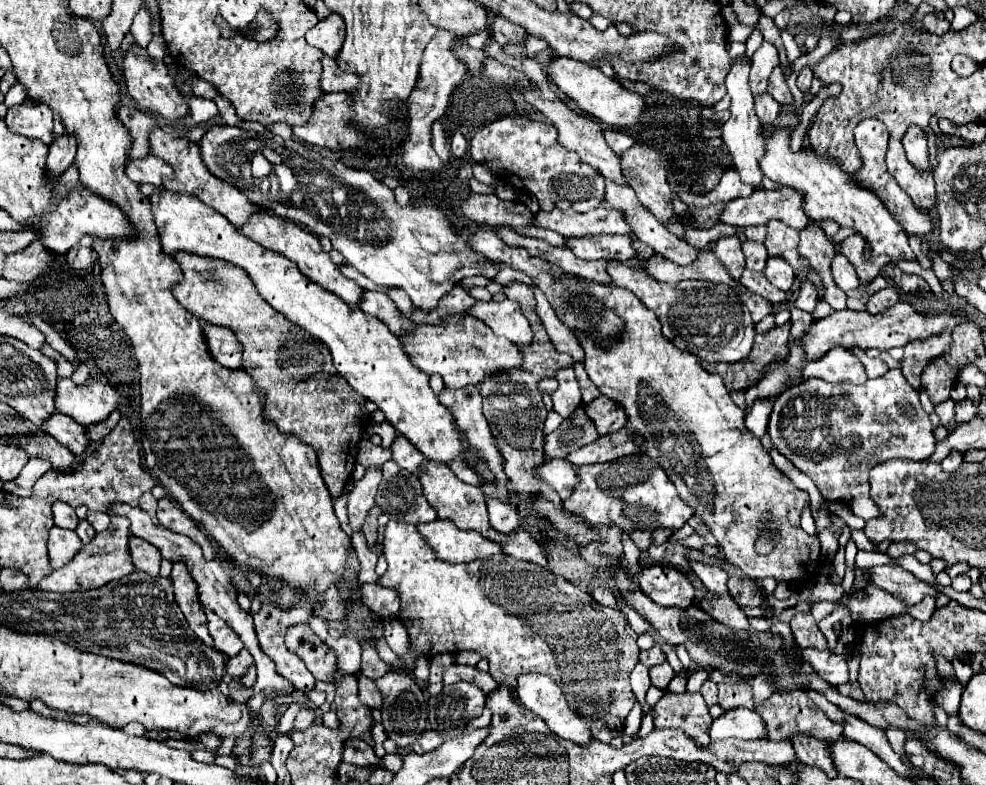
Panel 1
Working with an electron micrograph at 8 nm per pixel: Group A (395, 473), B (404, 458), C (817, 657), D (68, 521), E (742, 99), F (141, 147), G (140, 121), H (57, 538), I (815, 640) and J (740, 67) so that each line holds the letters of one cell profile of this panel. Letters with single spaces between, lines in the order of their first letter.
A
B
C
D
E J
F G
H
I

